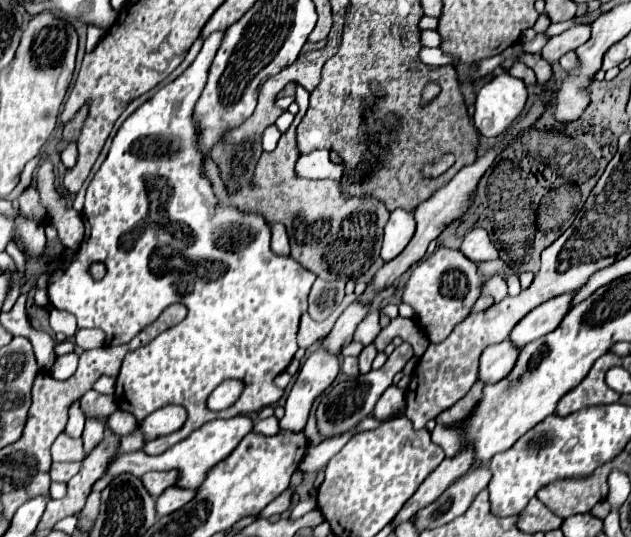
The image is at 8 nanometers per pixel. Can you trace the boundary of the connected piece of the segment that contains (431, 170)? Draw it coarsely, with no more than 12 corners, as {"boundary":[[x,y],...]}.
{"boundary":[[446,154],[440,162],[424,166],[424,176],[438,176],[452,166],[454,156]]}

